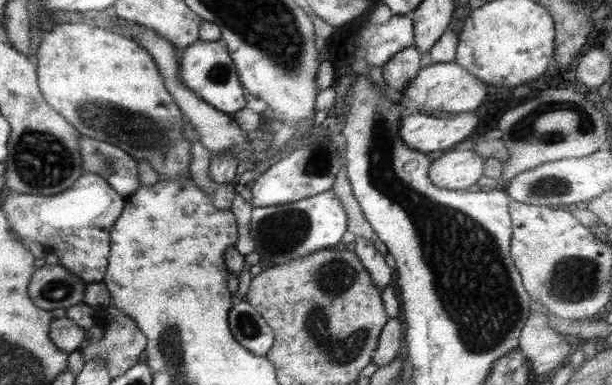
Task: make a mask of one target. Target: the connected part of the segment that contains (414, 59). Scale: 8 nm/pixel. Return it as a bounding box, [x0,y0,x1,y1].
[382,46,421,92]

